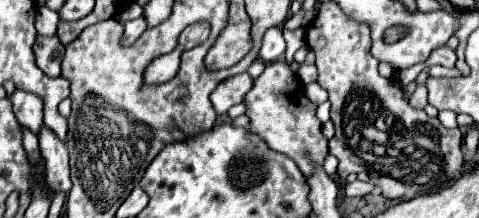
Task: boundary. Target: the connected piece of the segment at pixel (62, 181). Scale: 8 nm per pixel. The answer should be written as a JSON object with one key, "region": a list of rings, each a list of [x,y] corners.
{"region":[[[43,127],[43,133],[39,137],[39,149],[45,159],[45,179],[53,193],[57,191],[69,191],[72,188],[71,179],[69,179],[69,153],[65,143],[51,133],[51,129]]]}

